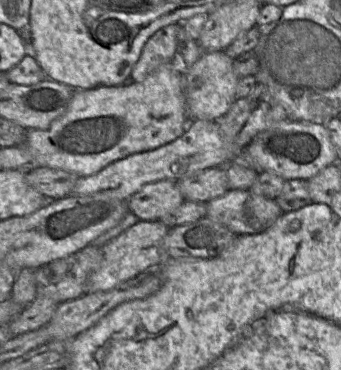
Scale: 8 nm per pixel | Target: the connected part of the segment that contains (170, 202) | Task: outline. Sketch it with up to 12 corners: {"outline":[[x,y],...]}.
{"outline":[[178,181],[148,183],[128,200],[140,221],[157,221],[185,201]]}

